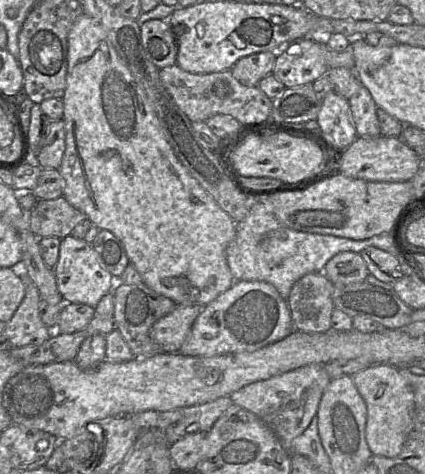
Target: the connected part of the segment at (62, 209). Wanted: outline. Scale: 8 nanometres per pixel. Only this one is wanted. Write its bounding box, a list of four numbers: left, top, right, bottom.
[29,196,86,238]

